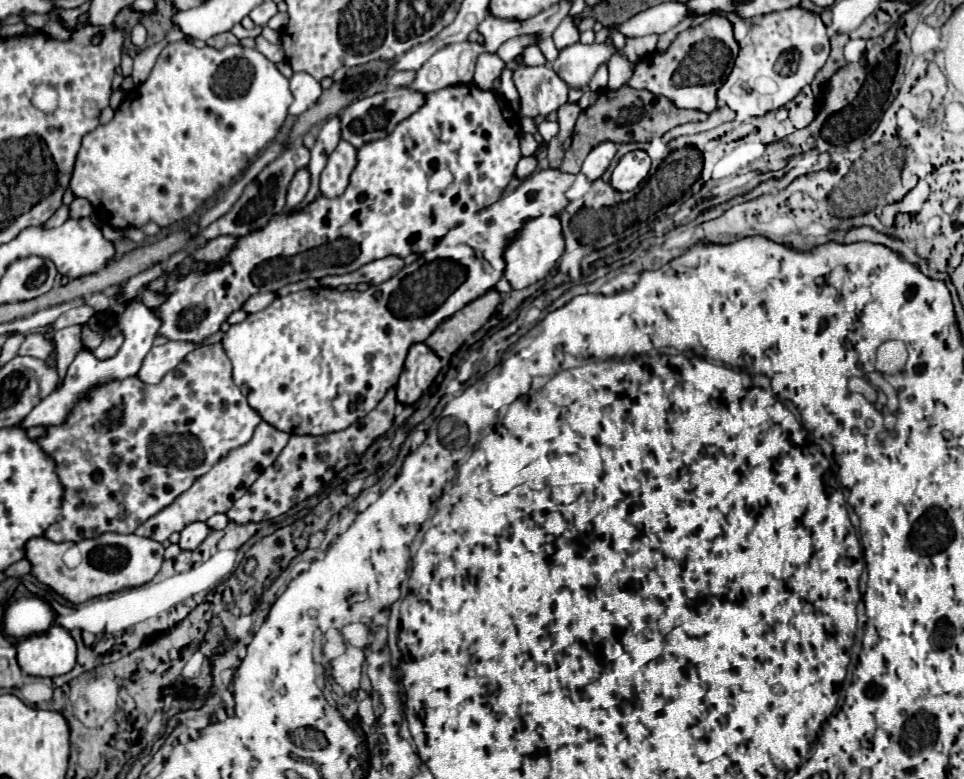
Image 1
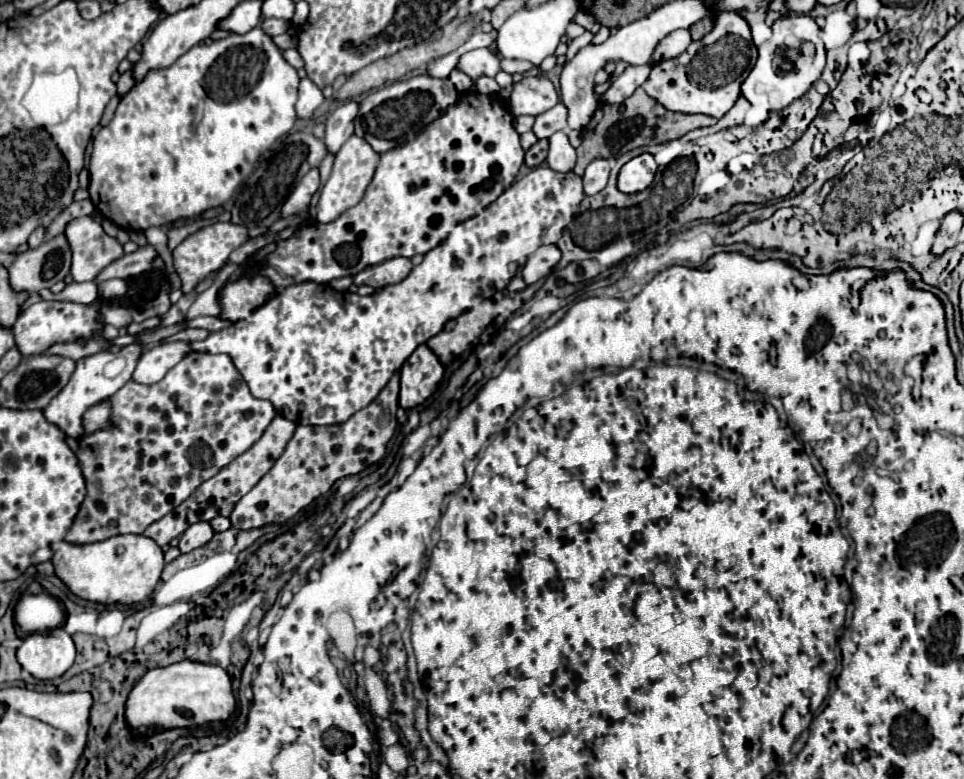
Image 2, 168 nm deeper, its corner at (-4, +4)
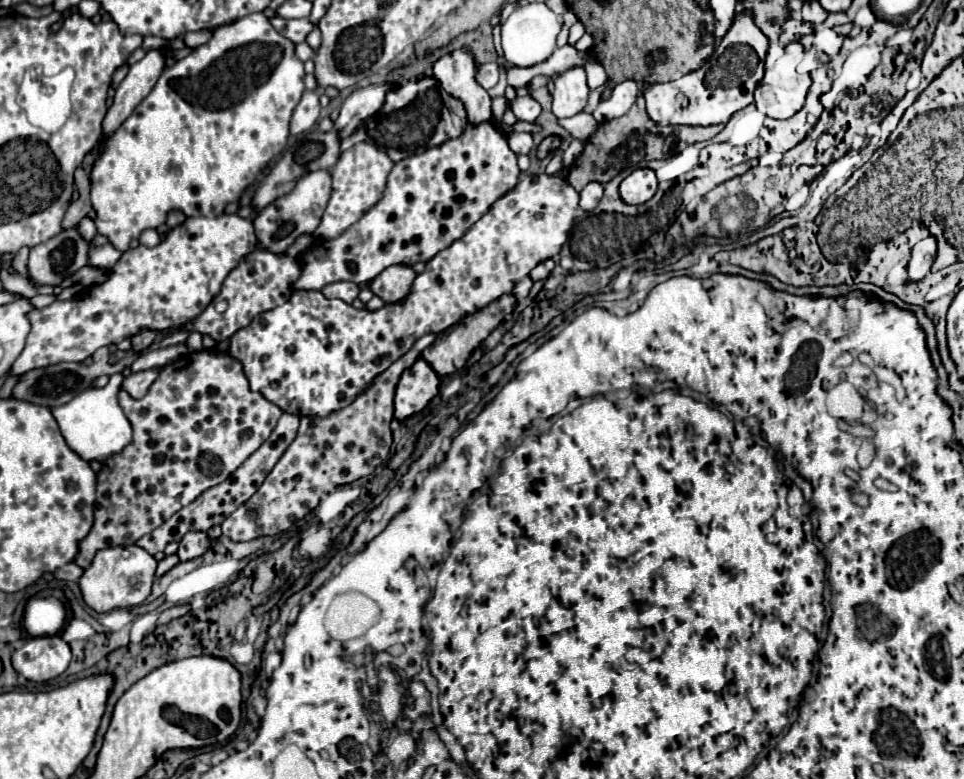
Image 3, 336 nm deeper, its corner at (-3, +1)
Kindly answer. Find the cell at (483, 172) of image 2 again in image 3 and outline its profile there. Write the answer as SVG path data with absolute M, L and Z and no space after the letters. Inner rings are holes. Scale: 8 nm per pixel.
M483 121L477 125L467 123L463 135L447 139L447 143L441 143L439 147L427 147L423 153L395 163L391 175L387 177L383 199L379 199L379 203L371 207L363 219L353 223L339 237L321 241L321 247L325 251L323 255L303 255L299 259L301 277L293 283L293 289L323 289L335 281L353 281L365 285L389 265L413 265L417 261L429 261L433 255L449 247L455 239L463 237L465 231L475 221L479 221L499 197L515 187L517 179L517 155L511 151L507 135L493 121Z

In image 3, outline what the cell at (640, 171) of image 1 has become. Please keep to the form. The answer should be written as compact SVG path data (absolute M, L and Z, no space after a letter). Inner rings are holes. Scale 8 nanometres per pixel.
M641 167L627 175L619 185L619 195L629 205L639 205L649 201L657 191L657 177L653 169Z

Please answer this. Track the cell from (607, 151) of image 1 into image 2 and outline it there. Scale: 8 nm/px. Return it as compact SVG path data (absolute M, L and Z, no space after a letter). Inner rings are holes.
M594 160L584 174L584 194L586 196L596 196L606 188L610 174L610 162L608 160Z

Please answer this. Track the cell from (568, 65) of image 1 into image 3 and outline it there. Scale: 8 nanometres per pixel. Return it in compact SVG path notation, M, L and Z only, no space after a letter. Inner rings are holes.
M573 67L555 77L555 91L553 91L555 117L567 119L577 113L583 113L587 97L589 97L589 85L583 67Z

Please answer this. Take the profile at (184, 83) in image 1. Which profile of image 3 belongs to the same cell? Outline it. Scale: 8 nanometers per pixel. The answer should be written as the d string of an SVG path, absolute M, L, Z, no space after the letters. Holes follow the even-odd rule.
M251 13L243 19L237 19L235 23L231 25L223 25L223 27L217 27L215 29L215 35L211 37L209 43L205 45L199 45L197 49L193 49L187 57L175 61L173 65L169 65L157 85L153 87L153 91L135 107L135 111L121 123L119 129L115 129L103 143L103 149L95 155L95 163L93 163L93 169L91 169L91 203L93 203L93 209L97 211L97 219L95 219L95 225L97 225L97 231L101 235L105 235L119 251L127 251L129 249L129 243L131 239L137 239L145 229L157 229L159 225L165 223L167 219L167 213L169 211L183 211L187 217L215 217L215 215L221 215L225 205L227 203L233 203L241 197L241 193L255 181L255 177L259 175L259 171L275 157L279 155L285 145L287 145L287 139L289 139L289 121L291 121L291 113L295 109L295 105L299 103L301 99L301 93L305 91L305 85L303 85L303 77L305 77L305 71L303 71L303 63L295 57L293 53L293 43L285 37L281 37L269 23L269 19L263 15L263 13Z

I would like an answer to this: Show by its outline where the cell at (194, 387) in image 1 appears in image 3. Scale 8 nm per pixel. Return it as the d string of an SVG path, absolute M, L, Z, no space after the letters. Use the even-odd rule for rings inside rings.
M221 351L189 353L165 365L143 399L133 399L121 389L119 405L133 427L133 441L121 453L109 457L97 473L95 523L87 537L79 541L79 555L75 557L79 567L89 567L99 549L133 545L139 537L151 533L181 507L197 499L205 489L225 481L271 435L283 413L265 397L253 393L239 361Z

